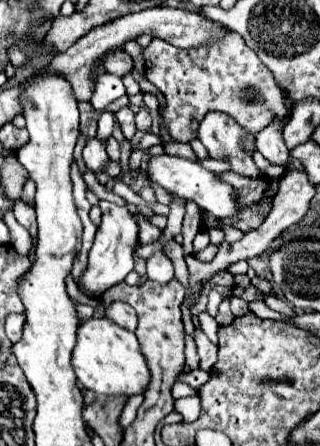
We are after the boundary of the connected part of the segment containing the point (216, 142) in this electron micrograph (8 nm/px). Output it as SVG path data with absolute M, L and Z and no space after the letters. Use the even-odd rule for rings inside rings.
M209 112L199 126L199 140L209 150L211 158L225 160L231 164L233 172L249 178L261 176L259 168L253 164L251 154L241 150L243 128L223 112Z

